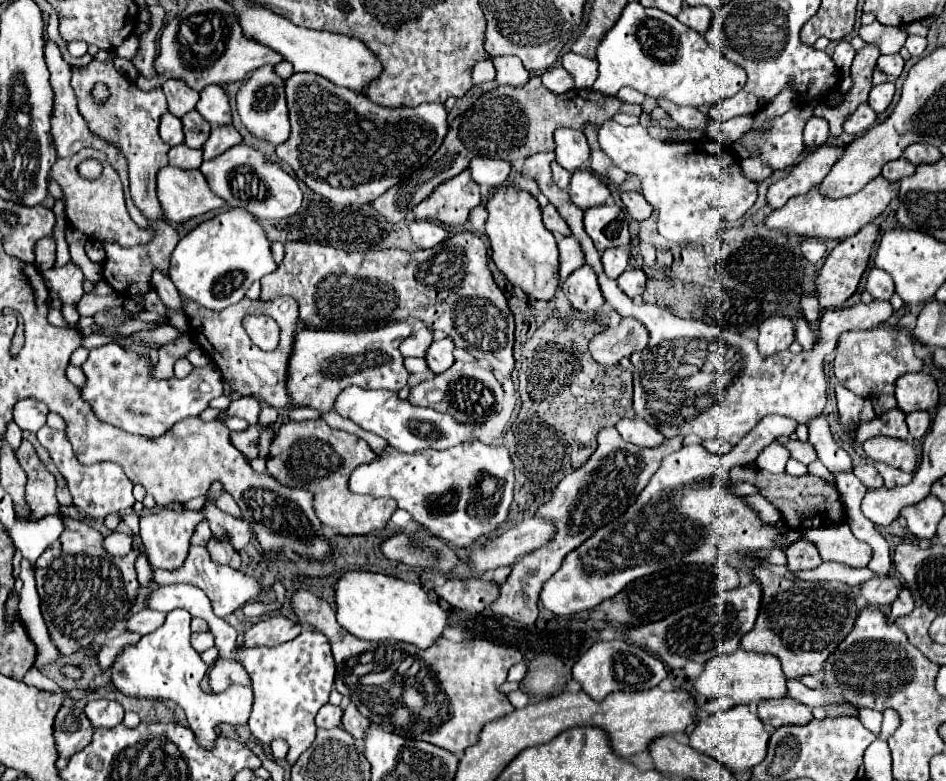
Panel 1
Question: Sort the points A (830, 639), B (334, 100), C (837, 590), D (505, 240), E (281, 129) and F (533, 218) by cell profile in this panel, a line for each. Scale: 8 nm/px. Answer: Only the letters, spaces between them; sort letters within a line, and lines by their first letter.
A C
B
D F
E

